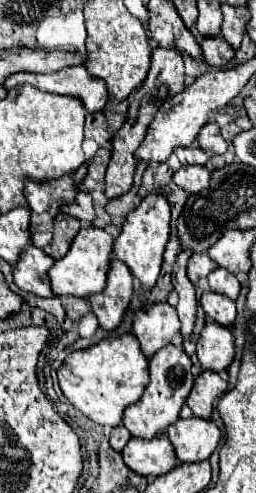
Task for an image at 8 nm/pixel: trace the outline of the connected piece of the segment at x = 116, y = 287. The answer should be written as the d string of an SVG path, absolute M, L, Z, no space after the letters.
M112 258L106 288L98 294L88 296L90 308L96 314L100 328L108 332L114 330L124 318L130 298L132 298L132 274L124 262Z

